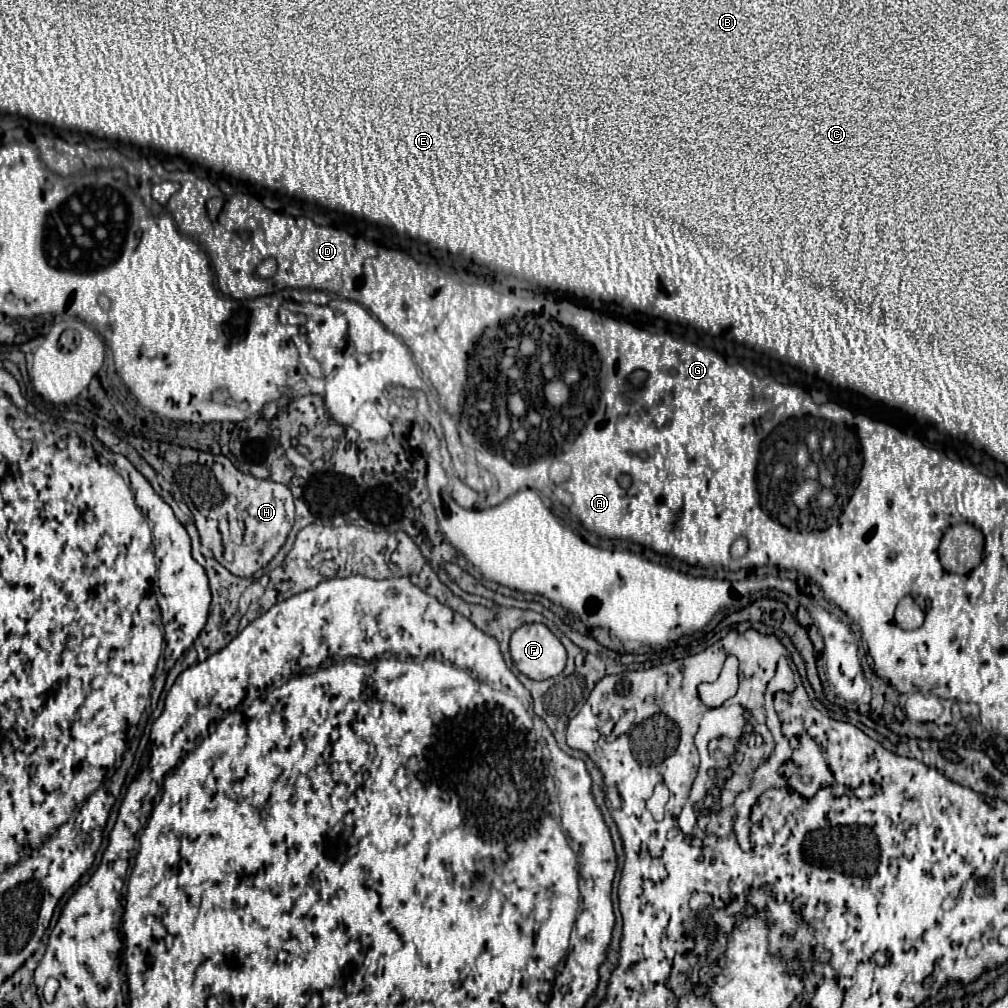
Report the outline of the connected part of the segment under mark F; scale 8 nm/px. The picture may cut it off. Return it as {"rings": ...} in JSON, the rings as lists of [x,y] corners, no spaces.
{"rings":[[[527,623],[515,629],[509,645],[513,665],[533,681],[555,677],[565,667],[565,647],[541,623]]]}

